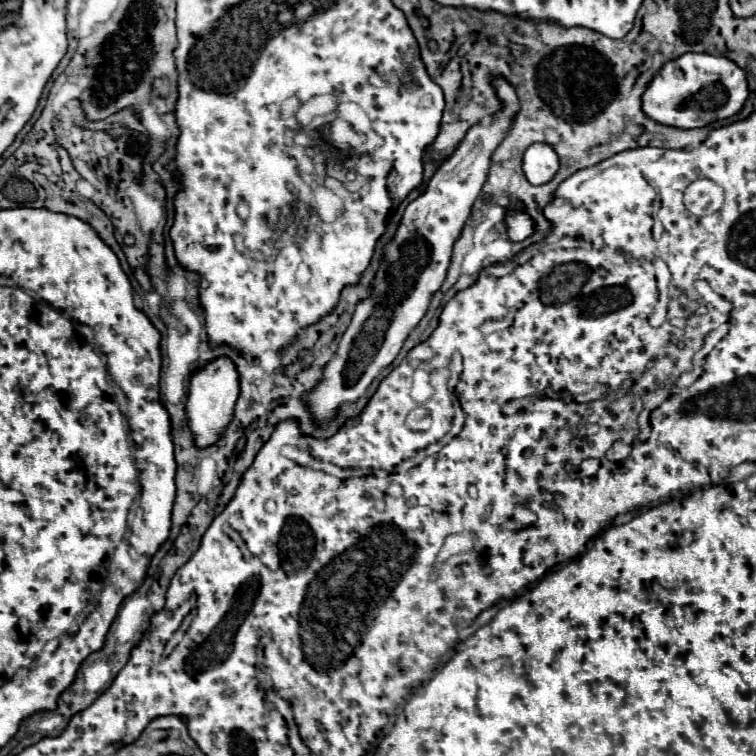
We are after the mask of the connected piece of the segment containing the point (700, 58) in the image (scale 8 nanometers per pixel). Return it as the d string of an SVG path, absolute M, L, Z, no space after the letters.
M684 54L668 60L648 82L642 94L642 110L662 126L680 130L702 128L716 120L734 116L748 98L746 74L732 60L716 54Z

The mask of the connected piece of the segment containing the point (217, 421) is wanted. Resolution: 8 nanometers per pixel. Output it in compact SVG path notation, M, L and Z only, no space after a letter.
M220 356L212 362L208 362L208 366L200 366L192 374L190 388L188 388L186 412L188 412L190 430L194 432L196 446L206 448L220 438L220 432L232 420L232 410L234 410L238 392L240 392L240 374L238 374L234 362L226 356Z

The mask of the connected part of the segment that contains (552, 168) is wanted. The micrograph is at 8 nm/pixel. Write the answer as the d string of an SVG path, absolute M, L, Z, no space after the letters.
M532 144L524 152L522 170L530 184L546 184L558 170L558 154L548 144Z

